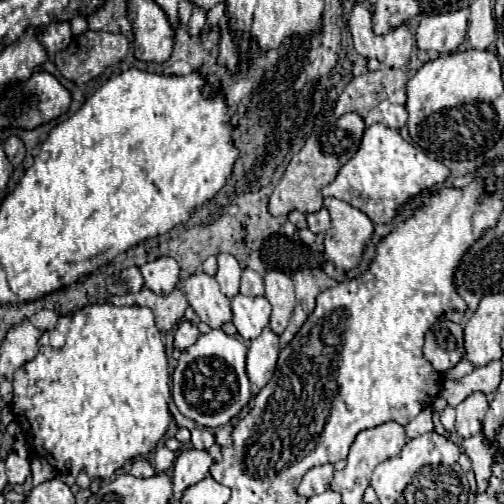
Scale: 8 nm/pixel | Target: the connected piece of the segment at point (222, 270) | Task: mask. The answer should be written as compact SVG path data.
M220 253L218 255L218 273L214 277L216 277L218 285L220 285L220 291L226 297L232 299L234 295L238 295L240 275L242 275L242 267L238 265L236 257L228 255L228 253Z

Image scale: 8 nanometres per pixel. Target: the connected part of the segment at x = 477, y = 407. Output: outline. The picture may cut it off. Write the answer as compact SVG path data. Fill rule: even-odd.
M472 393L456 407L456 433L462 439L468 439L482 431L482 421L488 409L484 393Z

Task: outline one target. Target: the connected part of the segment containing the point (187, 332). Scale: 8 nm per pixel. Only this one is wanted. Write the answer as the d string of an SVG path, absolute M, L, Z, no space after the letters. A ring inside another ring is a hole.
M182 319L182 323L178 325L178 329L174 333L174 347L186 349L198 339L198 335L200 335L200 331L198 331L196 323L192 323L188 319Z

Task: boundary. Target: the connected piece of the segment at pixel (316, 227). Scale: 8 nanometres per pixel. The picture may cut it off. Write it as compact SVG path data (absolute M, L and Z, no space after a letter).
M326 207L308 215L308 229L312 233L326 233L330 229L330 215L328 215Z

